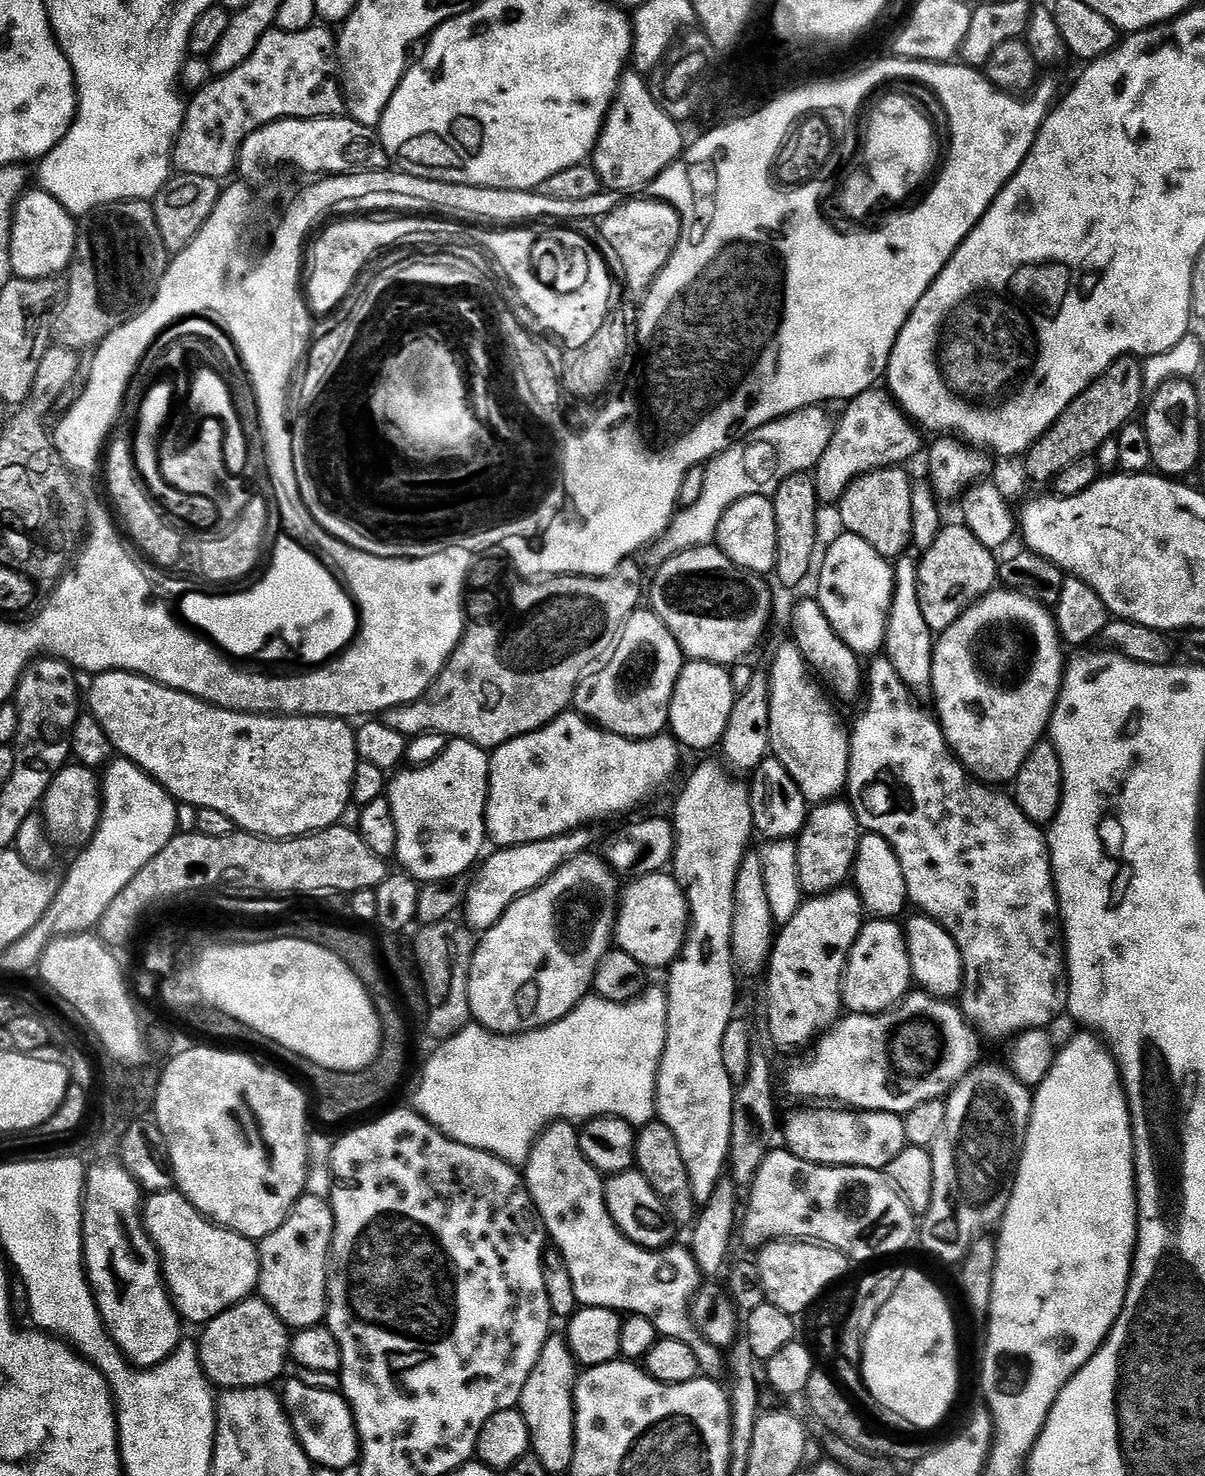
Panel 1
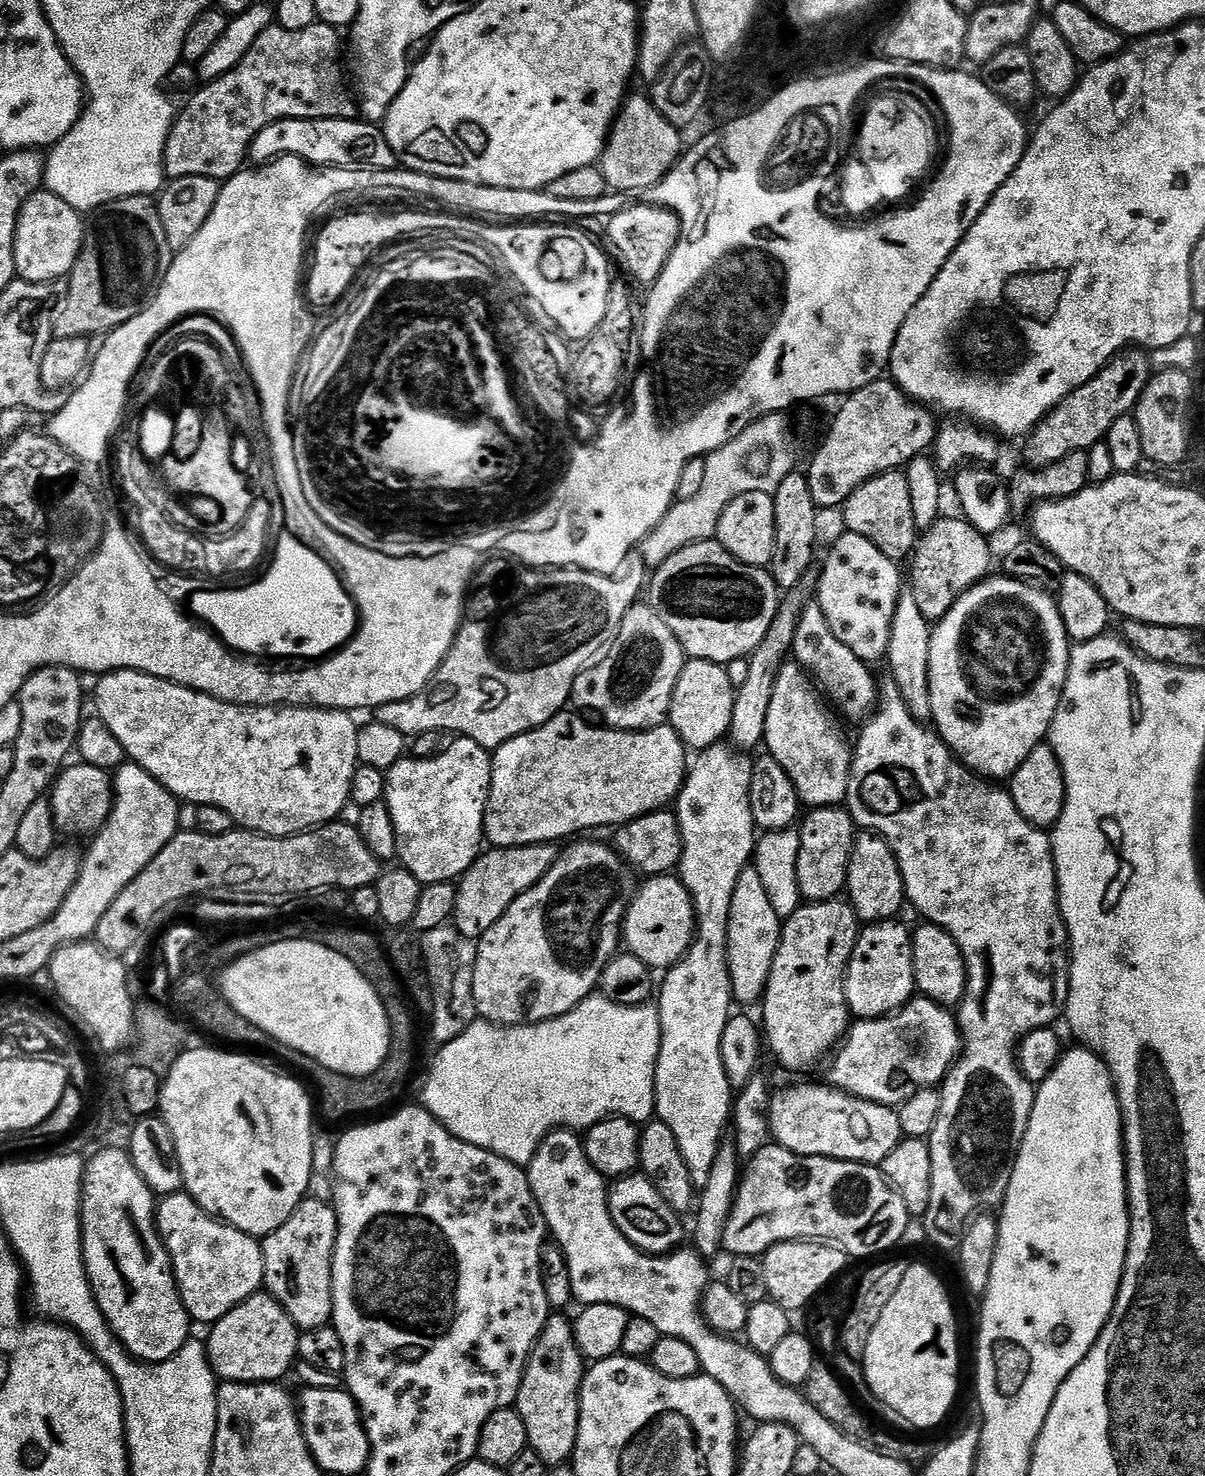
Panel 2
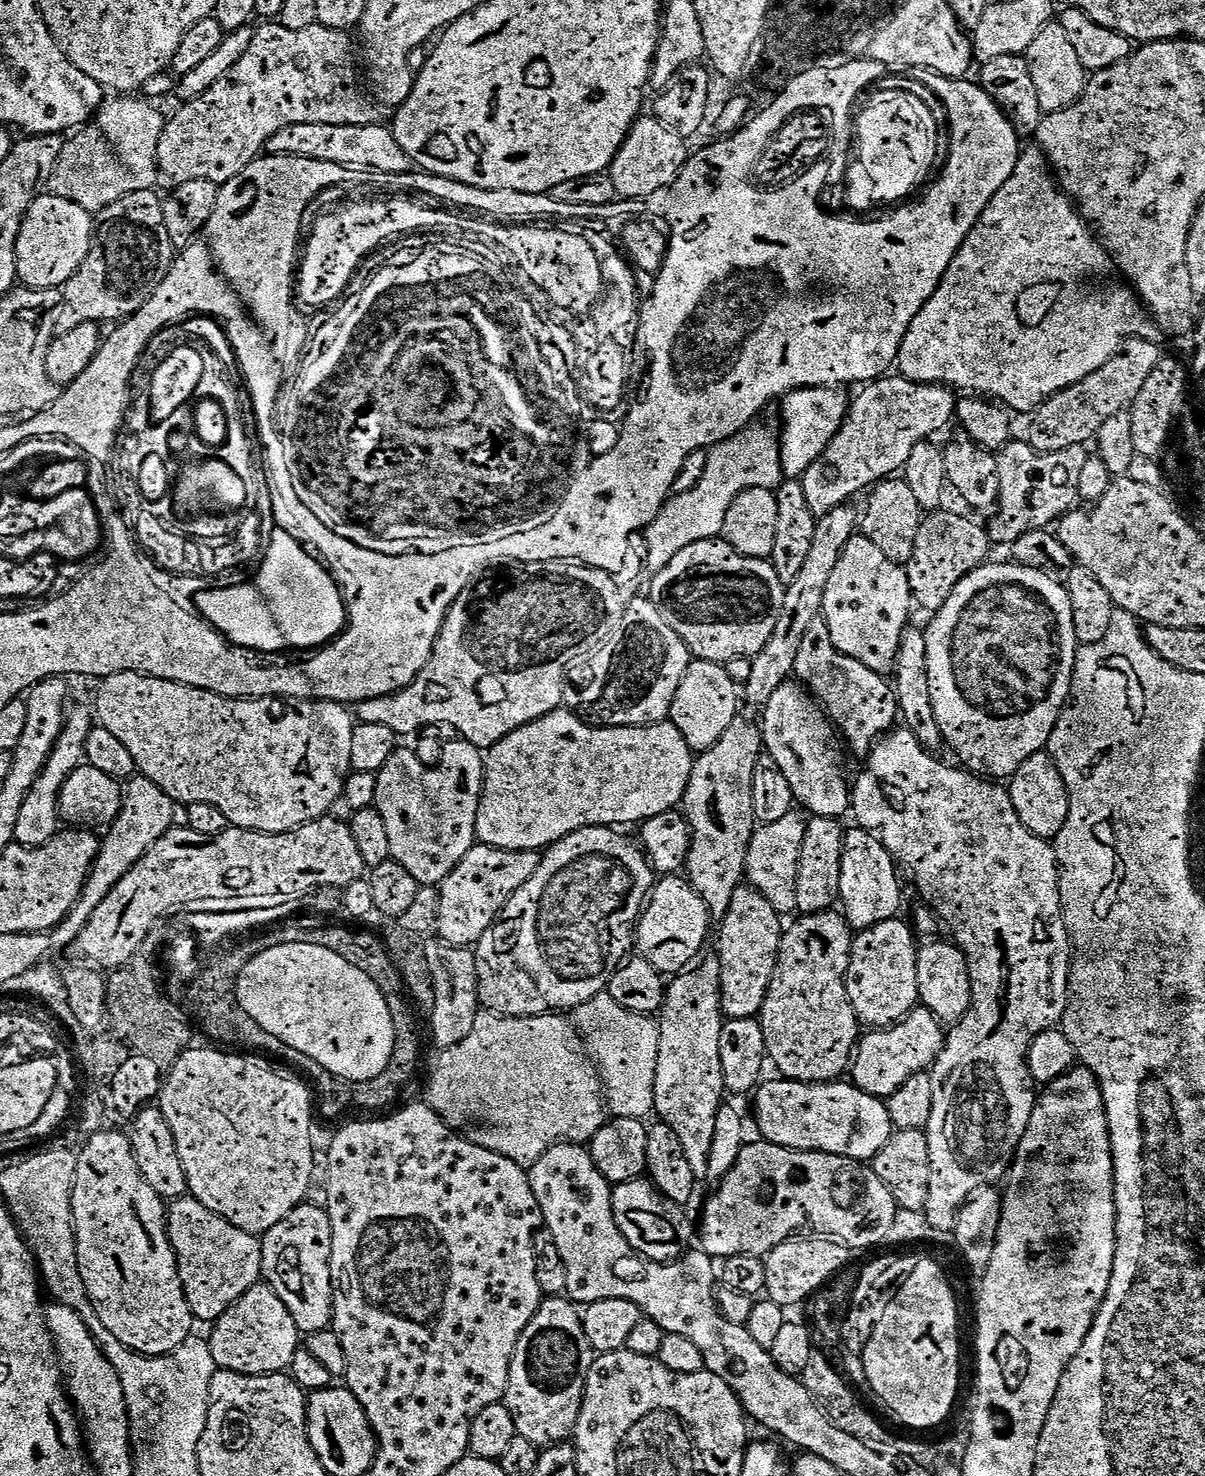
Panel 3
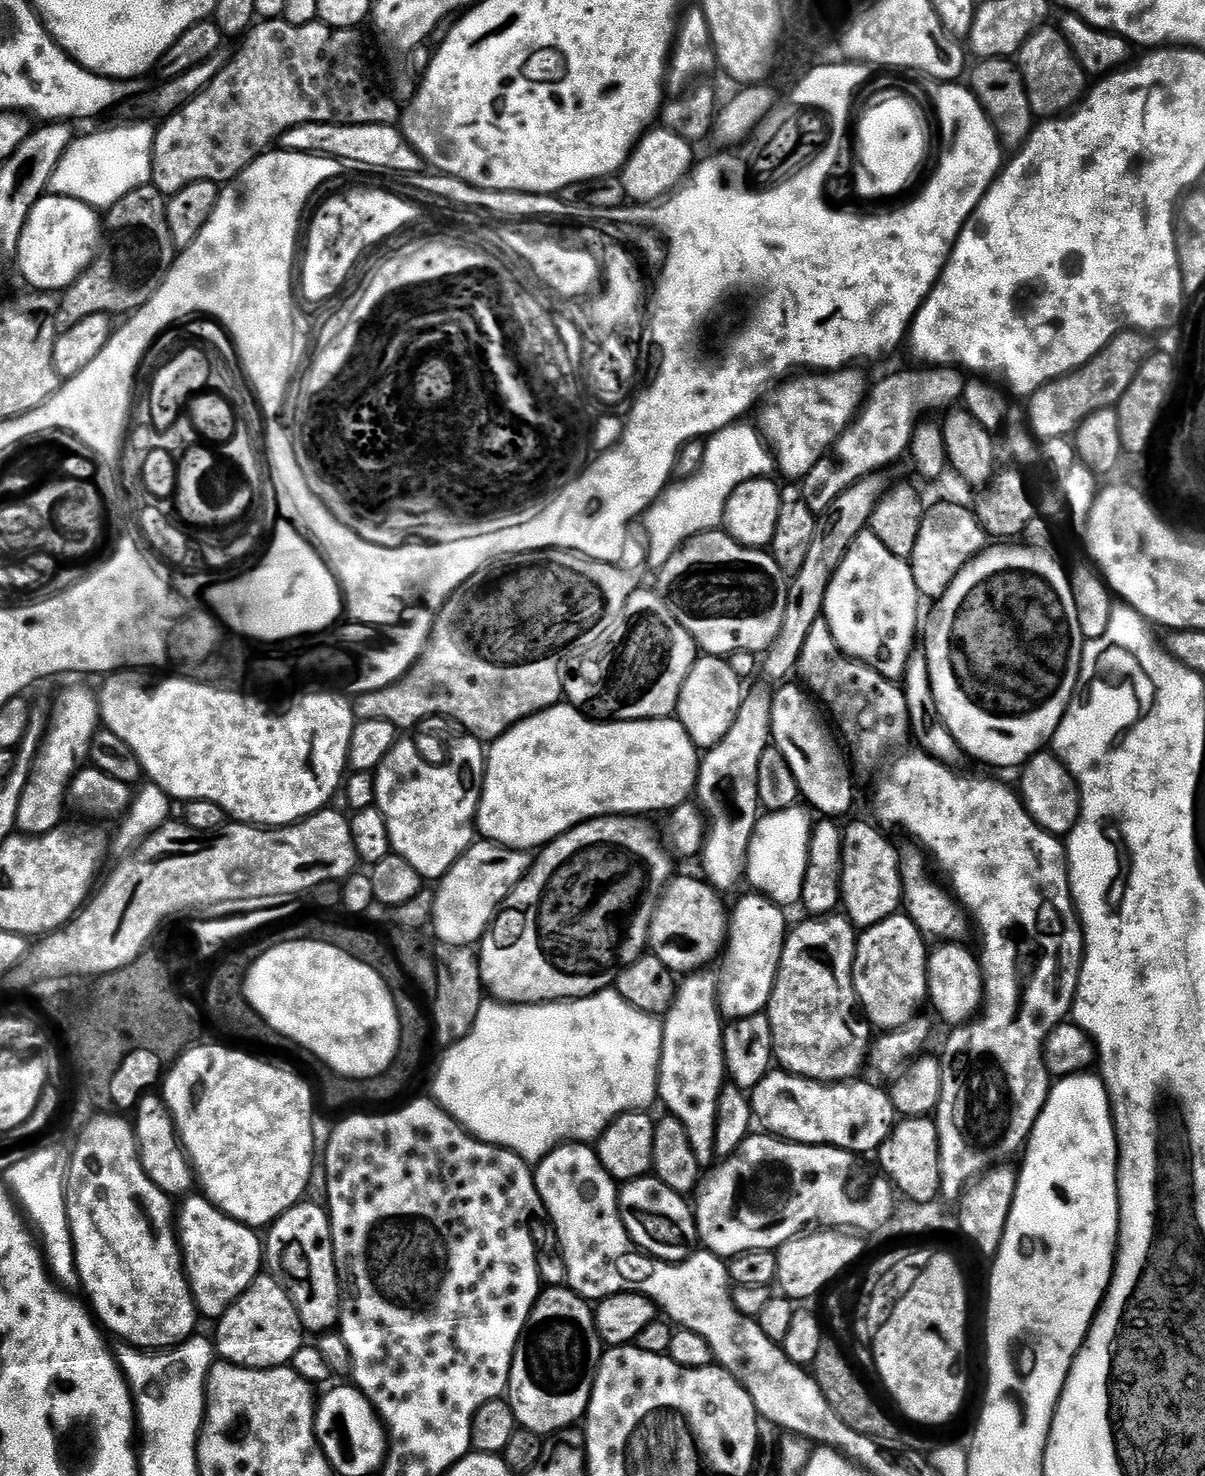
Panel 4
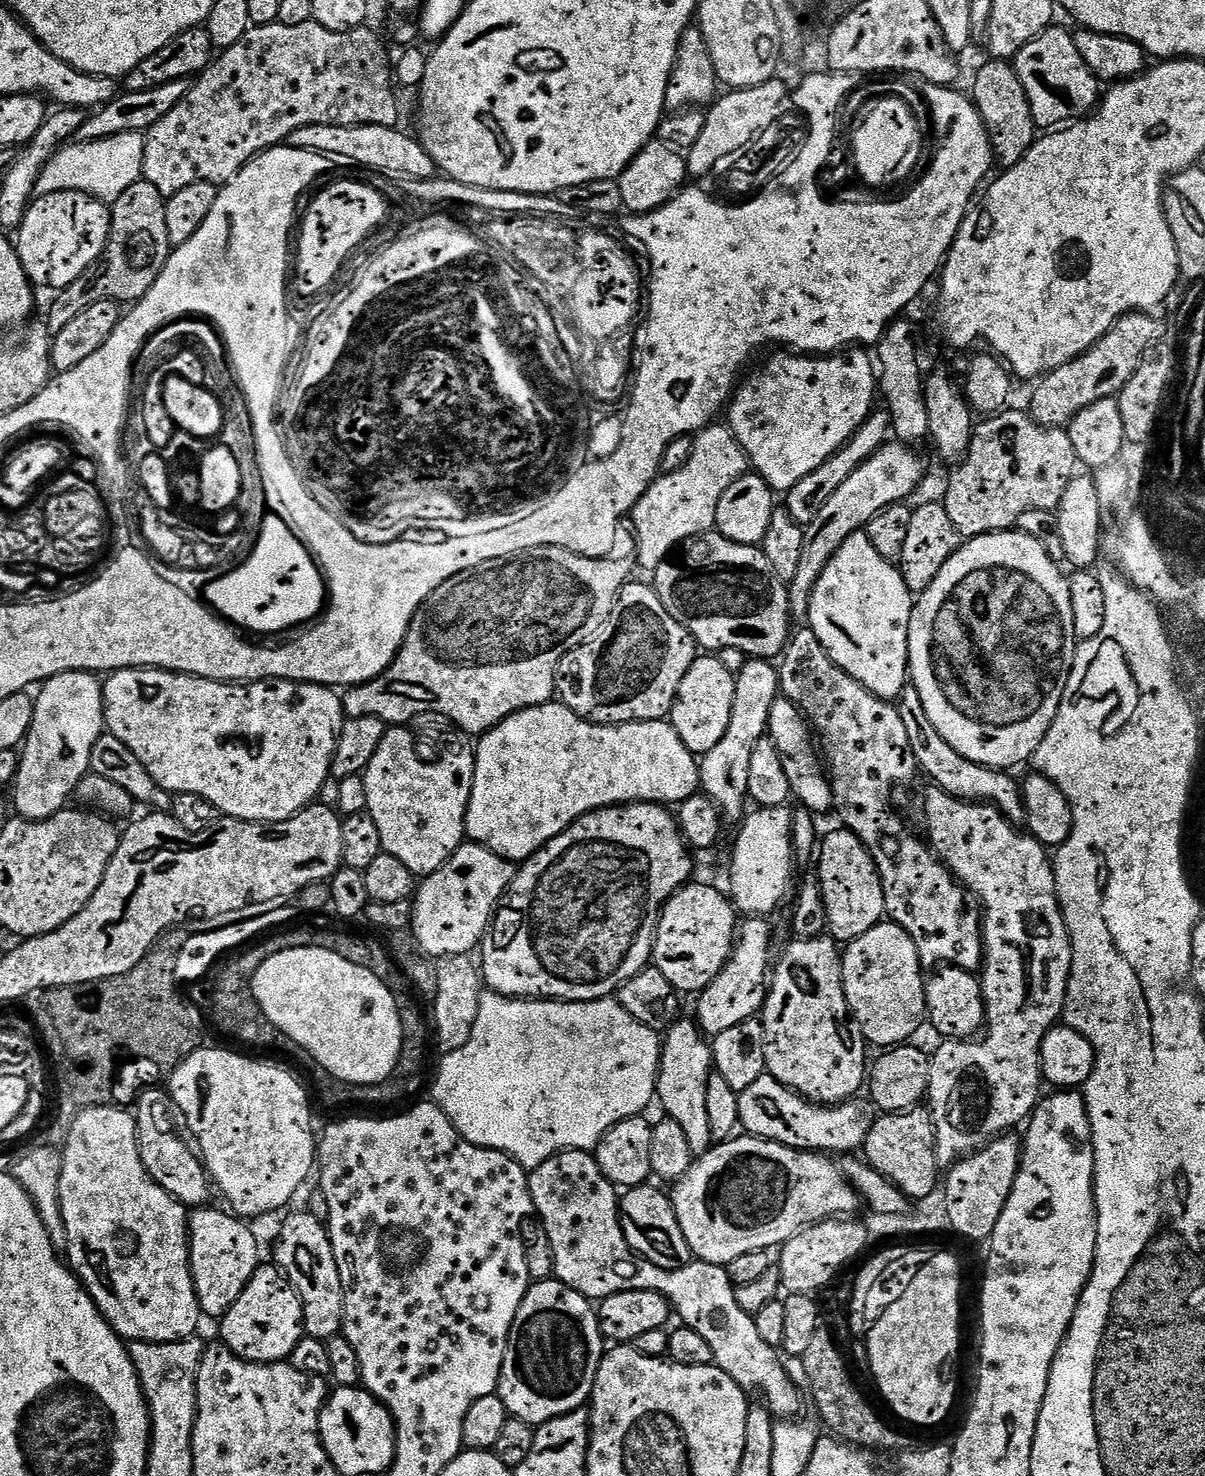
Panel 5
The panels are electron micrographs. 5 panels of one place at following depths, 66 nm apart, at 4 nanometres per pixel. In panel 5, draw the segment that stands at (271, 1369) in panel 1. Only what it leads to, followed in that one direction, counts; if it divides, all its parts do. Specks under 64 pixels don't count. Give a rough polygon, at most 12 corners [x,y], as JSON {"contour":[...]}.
{"contour":[[261,1263],[219,1339],[249,1364],[287,1361],[306,1334],[284,1273]]}

